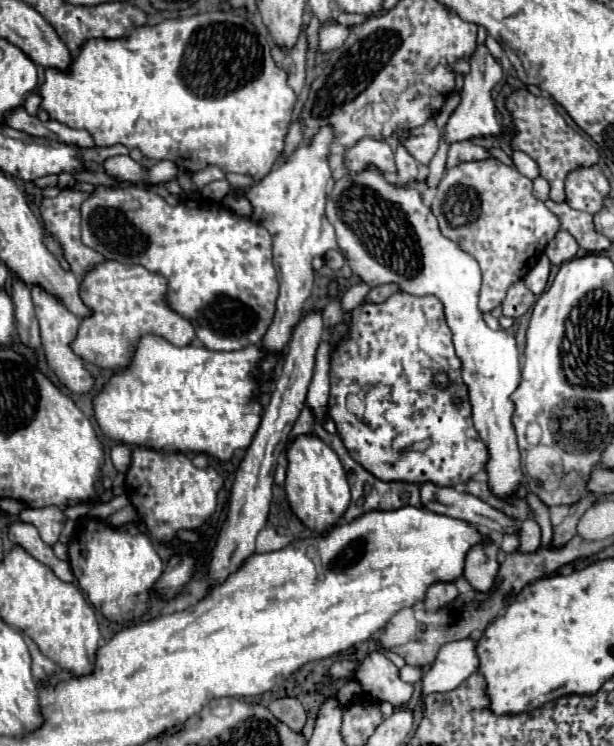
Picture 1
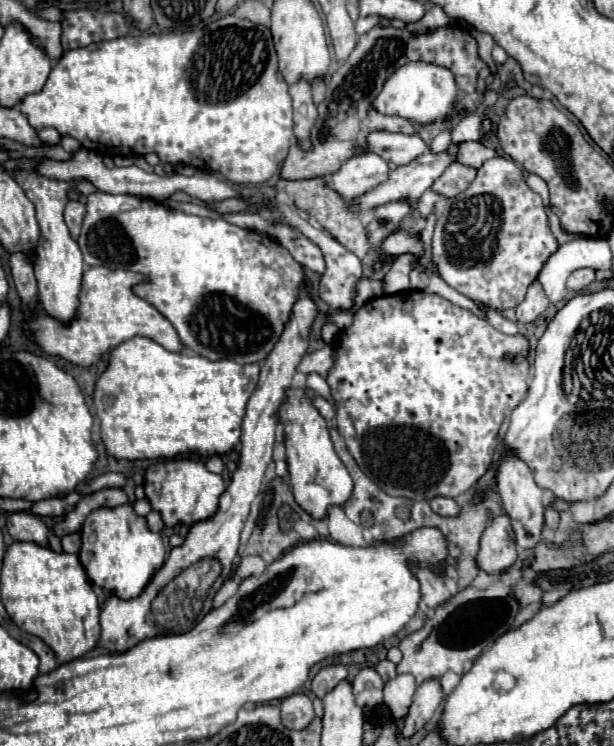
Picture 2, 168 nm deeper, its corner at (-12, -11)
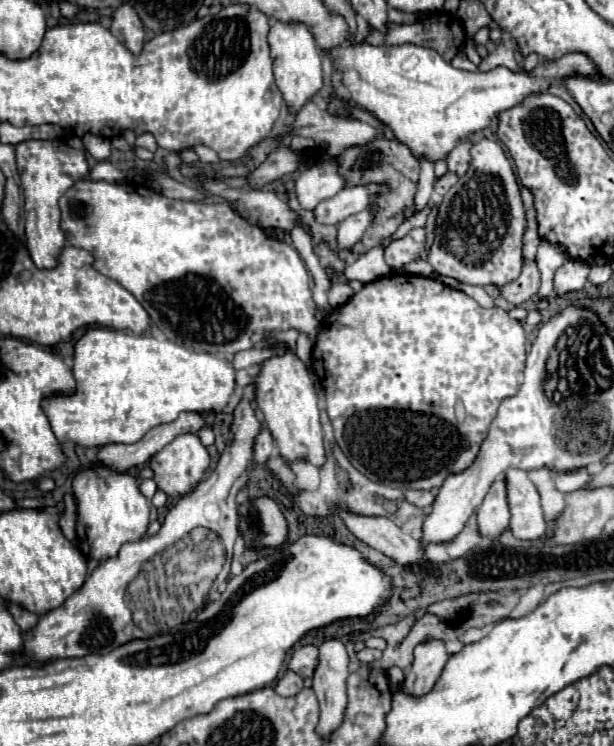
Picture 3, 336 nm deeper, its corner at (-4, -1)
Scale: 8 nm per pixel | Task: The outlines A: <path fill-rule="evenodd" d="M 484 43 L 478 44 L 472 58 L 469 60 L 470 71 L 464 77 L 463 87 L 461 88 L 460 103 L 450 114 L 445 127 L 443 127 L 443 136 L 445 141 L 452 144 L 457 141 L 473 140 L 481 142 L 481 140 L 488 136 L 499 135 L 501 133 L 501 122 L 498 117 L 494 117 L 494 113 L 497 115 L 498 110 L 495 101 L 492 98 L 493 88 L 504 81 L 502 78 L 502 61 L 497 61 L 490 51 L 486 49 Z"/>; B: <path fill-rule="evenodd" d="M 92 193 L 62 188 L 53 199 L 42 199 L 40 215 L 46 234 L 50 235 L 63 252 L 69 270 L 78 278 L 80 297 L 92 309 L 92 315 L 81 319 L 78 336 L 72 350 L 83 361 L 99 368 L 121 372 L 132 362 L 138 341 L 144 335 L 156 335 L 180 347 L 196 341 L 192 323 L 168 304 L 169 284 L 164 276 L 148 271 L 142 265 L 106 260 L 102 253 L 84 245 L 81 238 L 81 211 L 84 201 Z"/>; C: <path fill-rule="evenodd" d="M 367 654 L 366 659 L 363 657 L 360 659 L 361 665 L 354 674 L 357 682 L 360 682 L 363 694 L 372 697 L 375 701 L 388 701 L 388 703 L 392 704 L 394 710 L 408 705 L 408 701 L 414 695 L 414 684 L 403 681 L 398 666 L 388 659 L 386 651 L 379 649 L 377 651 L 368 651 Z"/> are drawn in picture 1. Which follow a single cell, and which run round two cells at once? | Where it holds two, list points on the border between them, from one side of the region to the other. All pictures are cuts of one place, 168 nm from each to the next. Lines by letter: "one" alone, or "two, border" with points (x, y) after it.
A: one
B: two, border (107, 260), (97, 264), (80, 281)
C: one

